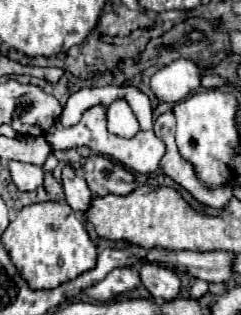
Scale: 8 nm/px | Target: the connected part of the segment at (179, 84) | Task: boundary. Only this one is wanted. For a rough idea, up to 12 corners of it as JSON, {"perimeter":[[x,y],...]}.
{"perimeter":[[177,59],[151,77],[157,99],[177,103],[199,87],[193,61]]}

